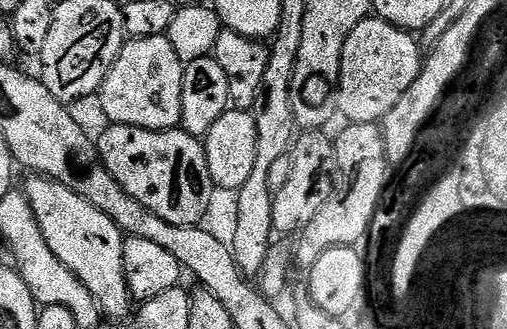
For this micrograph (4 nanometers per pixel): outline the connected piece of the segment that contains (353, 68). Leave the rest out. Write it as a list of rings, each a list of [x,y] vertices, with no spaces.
[[[378,17],[362,19],[349,33],[349,37],[343,46],[341,57],[341,73],[337,88],[337,111],[344,115],[347,123],[379,123],[401,101],[405,89],[417,81],[419,70],[423,67],[425,55],[421,50],[421,43],[412,32],[404,31],[401,27],[395,27]]]

